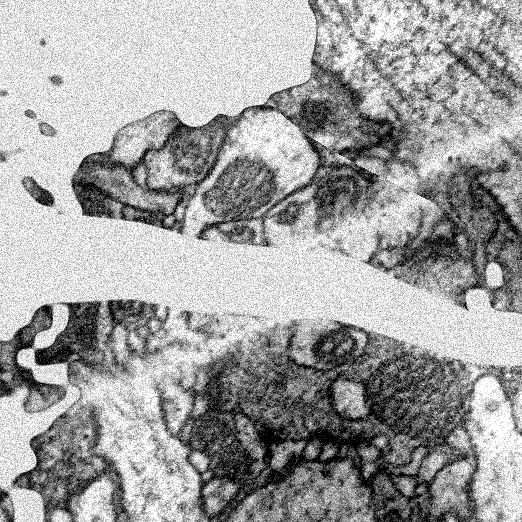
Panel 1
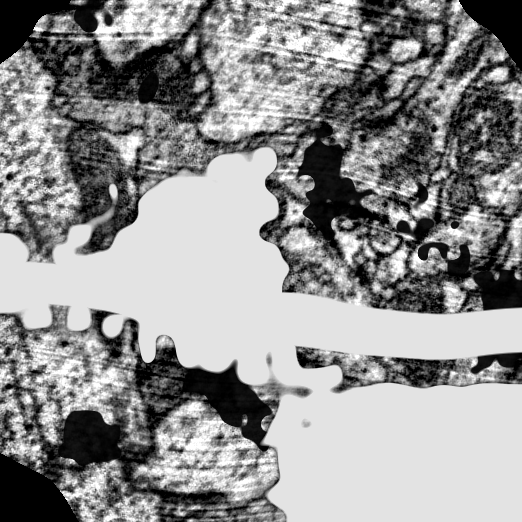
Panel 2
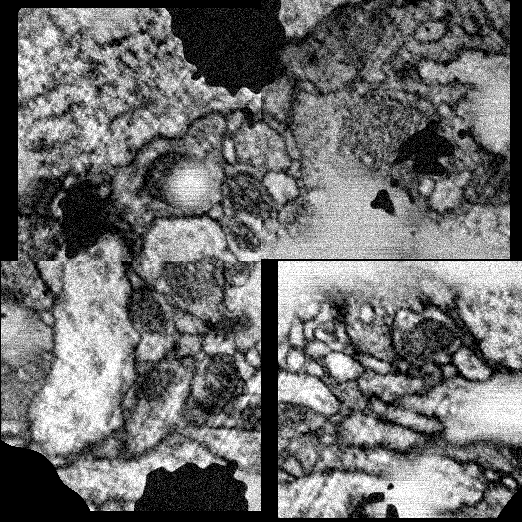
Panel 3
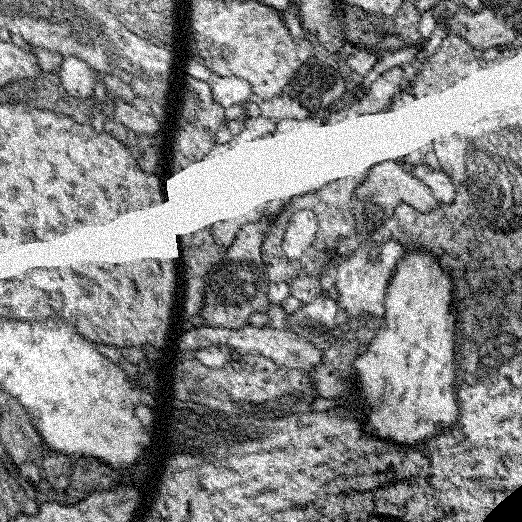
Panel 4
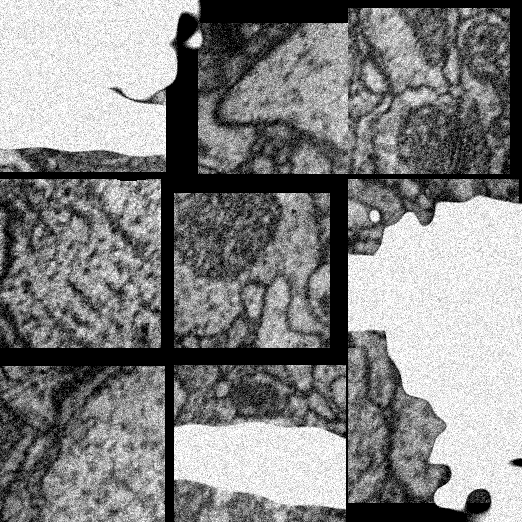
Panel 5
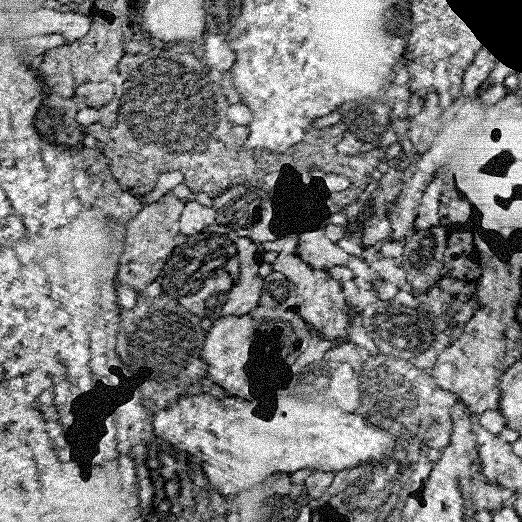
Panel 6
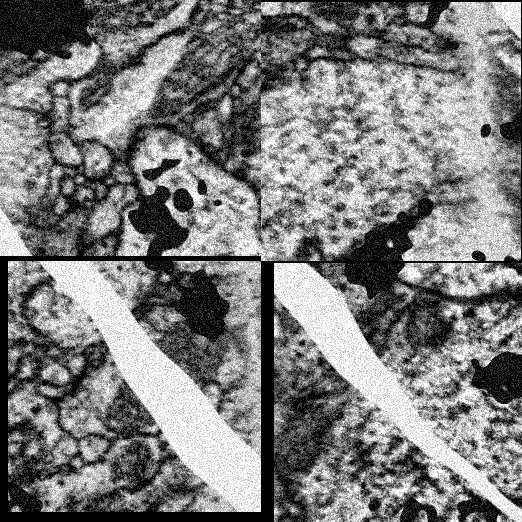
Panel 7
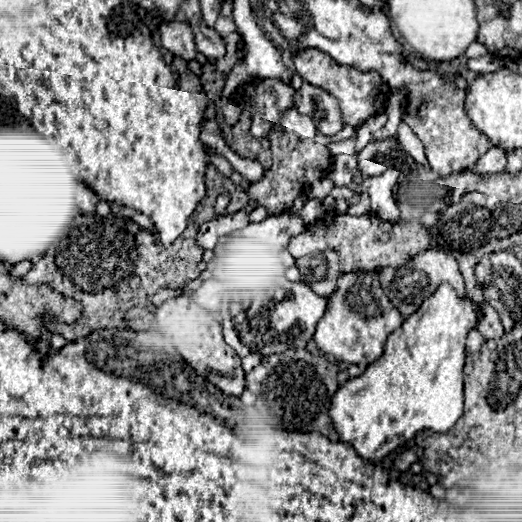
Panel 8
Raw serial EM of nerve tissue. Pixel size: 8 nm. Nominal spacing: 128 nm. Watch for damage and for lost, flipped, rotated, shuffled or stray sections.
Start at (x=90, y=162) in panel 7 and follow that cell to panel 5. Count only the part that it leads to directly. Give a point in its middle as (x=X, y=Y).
(x=264, y=165)

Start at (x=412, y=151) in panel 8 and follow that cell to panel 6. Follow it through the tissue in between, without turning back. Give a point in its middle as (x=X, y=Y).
(x=463, y=315)

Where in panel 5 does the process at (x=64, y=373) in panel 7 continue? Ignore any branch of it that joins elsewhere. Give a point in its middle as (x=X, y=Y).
(x=359, y=103)

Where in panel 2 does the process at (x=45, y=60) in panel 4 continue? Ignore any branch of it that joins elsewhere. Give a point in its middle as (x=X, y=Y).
(x=434, y=33)

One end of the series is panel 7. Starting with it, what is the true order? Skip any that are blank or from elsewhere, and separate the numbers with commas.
7, 5, 4, 2, 8, 6, 3, 1

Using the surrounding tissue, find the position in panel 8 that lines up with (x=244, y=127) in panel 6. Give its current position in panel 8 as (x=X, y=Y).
(x=158, y=206)

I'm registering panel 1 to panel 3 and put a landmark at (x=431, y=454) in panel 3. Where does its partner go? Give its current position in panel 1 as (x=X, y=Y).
(x=115, y=470)

